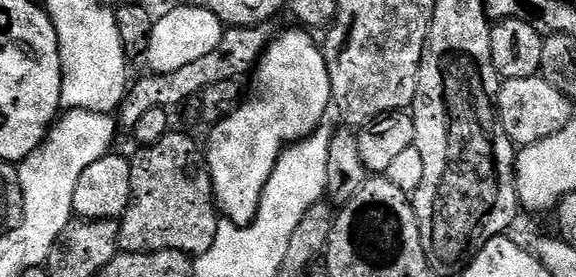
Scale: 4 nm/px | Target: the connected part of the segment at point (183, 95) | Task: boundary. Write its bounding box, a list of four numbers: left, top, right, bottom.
[118,25,274,132]

